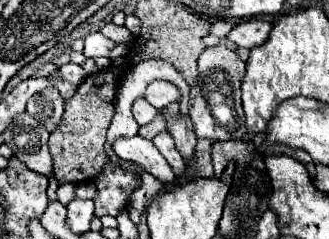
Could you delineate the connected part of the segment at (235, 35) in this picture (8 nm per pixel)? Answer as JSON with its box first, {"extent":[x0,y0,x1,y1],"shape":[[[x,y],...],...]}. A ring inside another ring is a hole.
{"extent":[228,19,270,47],"shape":[[[248,19],[248,21],[240,21],[234,25],[234,29],[228,33],[228,39],[232,43],[236,43],[238,47],[258,47],[262,45],[268,35],[270,35],[270,23],[264,19]]]}

